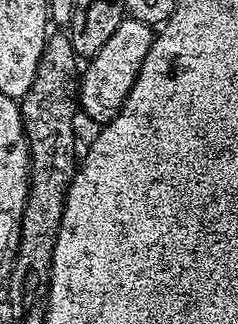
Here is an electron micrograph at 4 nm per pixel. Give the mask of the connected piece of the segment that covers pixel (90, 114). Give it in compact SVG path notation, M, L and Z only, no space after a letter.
M132 17L121 20L119 29L111 33L107 45L99 49L99 53L84 64L83 74L79 79L79 111L96 125L110 123L123 109L123 101L127 101L127 93L131 93L131 85L141 72L143 61L153 44L154 28L150 24Z

